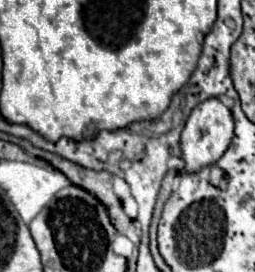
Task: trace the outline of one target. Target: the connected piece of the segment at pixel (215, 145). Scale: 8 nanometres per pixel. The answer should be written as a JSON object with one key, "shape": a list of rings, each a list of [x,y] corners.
{"shape":[[[218,97],[202,101],[198,107],[192,109],[190,117],[186,119],[186,127],[184,127],[182,139],[180,139],[186,169],[188,171],[198,171],[202,167],[208,167],[208,165],[216,163],[224,155],[224,151],[228,149],[232,137],[234,137],[232,111]]]}

